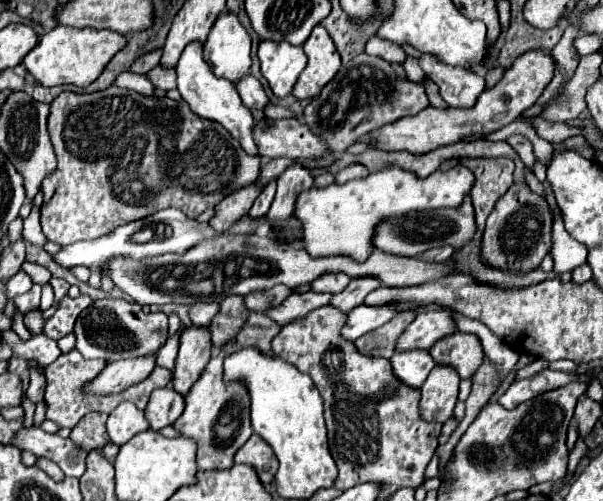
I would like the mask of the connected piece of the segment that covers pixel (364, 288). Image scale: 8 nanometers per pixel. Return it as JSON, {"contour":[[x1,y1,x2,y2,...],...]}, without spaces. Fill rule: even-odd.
{"contour":[[370,276,352,278,350,284,346,286,346,290,332,298,332,306,340,308,342,312,350,312,352,308,356,308,364,302,366,294,370,294,372,290,376,290,380,286,382,286,382,282,378,282,378,278,370,278]]}

